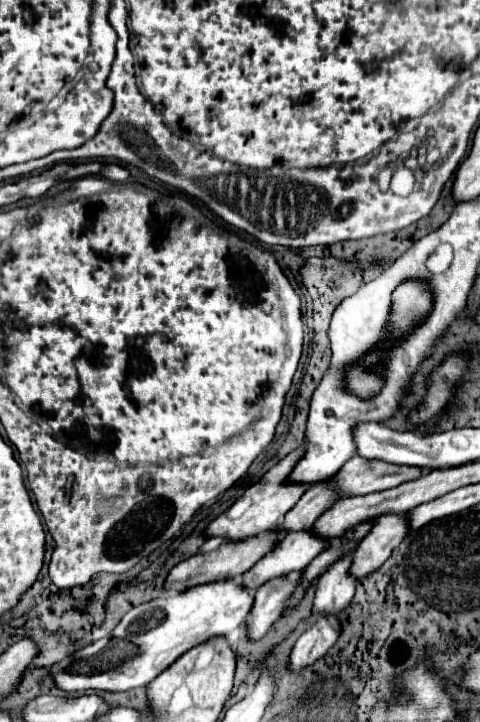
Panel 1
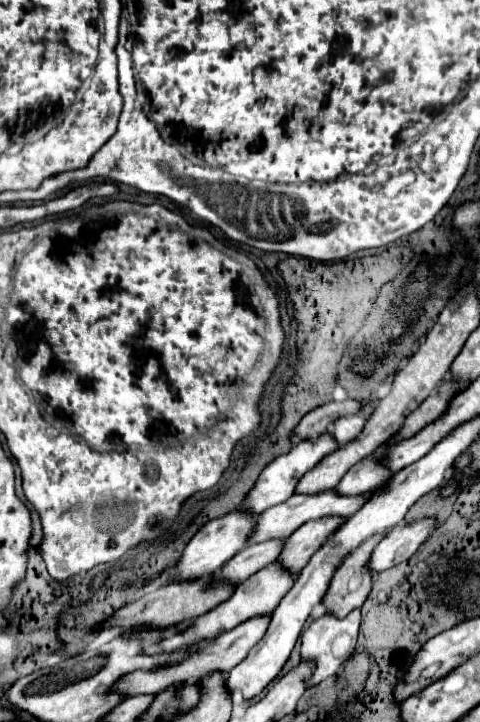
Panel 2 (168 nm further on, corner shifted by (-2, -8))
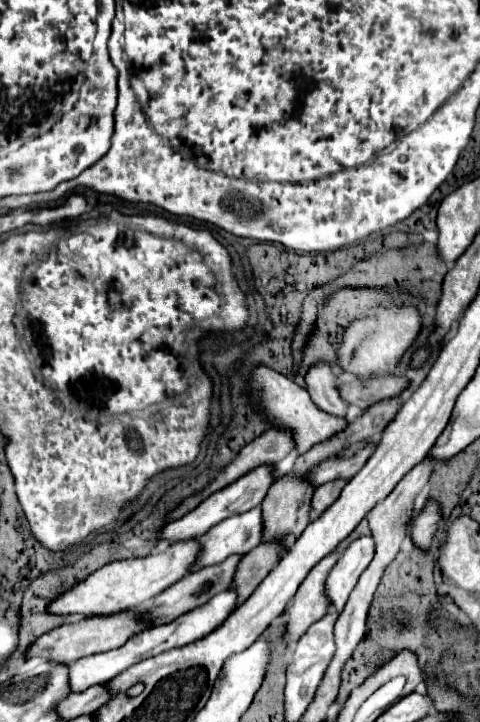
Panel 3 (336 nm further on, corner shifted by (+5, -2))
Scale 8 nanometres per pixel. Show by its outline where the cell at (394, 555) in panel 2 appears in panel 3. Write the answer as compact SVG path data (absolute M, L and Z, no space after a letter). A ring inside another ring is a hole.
M362 536L344 550L344 554L336 562L336 566L330 570L324 584L324 594L330 600L332 610L336 610L338 614L344 610L344 604L348 602L348 596L354 590L356 580L368 568L372 558L374 558L372 536Z

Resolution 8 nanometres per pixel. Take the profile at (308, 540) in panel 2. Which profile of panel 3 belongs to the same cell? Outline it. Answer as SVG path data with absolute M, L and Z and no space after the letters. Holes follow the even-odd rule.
M256 546L248 554L244 554L238 562L232 588L238 594L236 604L244 604L248 596L258 588L258 584L268 576L268 572L276 566L280 554L276 554L276 546Z

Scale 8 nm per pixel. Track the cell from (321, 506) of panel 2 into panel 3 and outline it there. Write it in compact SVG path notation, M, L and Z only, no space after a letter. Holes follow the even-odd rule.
M256 506L244 514L230 516L224 522L212 526L200 544L200 554L188 572L220 564L232 554L250 552L260 544L260 508Z

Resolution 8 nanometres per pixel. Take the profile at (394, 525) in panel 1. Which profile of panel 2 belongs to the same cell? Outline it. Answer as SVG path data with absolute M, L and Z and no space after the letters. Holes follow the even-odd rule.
M375 534L371 536L371 540L365 540L365 544L357 548L351 556L347 556L347 560L335 572L331 586L323 598L325 608L329 612L335 612L335 616L343 618L351 610L361 608L361 604L367 600L377 576L371 570L369 560L379 540L383 540L383 534Z

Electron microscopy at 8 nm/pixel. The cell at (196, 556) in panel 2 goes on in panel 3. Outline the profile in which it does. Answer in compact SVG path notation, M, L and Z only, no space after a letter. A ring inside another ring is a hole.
M176 542L170 544L164 552L148 554L144 558L136 560L120 560L112 562L108 566L102 566L100 570L92 572L86 580L74 584L70 590L54 598L48 606L48 614L66 616L66 614L80 614L84 618L88 616L110 616L118 612L126 612L132 608L140 608L144 602L152 600L156 594L172 586L188 572L188 566L192 564L192 558L196 558L196 550L200 550L200 542Z

